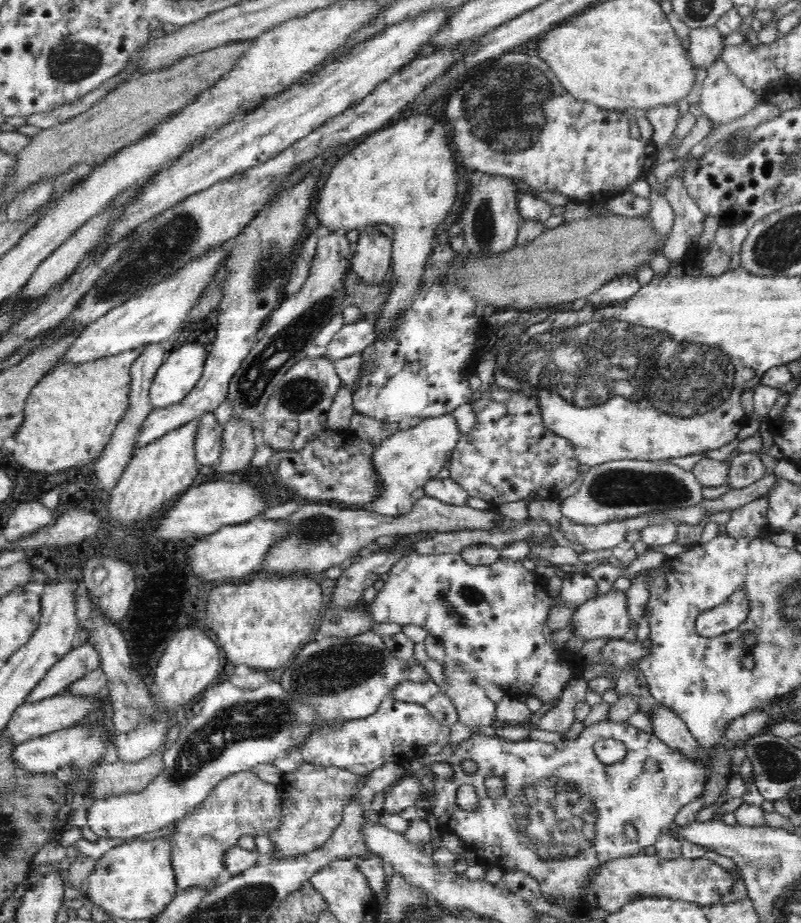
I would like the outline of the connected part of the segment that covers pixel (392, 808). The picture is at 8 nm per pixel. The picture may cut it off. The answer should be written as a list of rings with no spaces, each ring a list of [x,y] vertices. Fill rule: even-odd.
[[[407,774],[397,781],[389,792],[385,792],[385,802],[382,812],[401,814],[401,812],[412,806],[422,798],[424,784],[416,775]]]

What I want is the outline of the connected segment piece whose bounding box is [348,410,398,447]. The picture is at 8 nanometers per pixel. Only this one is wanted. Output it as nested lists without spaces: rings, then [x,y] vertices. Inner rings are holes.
[[[354,411],[348,430],[368,441],[372,446],[378,444],[388,435],[398,431],[398,423],[384,422],[360,411]]]

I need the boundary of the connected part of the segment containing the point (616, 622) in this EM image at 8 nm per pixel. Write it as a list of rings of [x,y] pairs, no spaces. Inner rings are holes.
[[[627,590],[606,592],[586,602],[571,618],[573,636],[583,640],[601,637],[622,639],[629,630]]]

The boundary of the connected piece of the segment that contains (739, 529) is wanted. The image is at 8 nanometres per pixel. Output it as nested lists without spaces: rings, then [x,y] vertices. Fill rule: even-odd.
[[[767,497],[750,502],[745,506],[732,510],[731,519],[726,524],[726,537],[744,538],[760,537],[761,530],[767,524],[767,510],[769,500]]]

